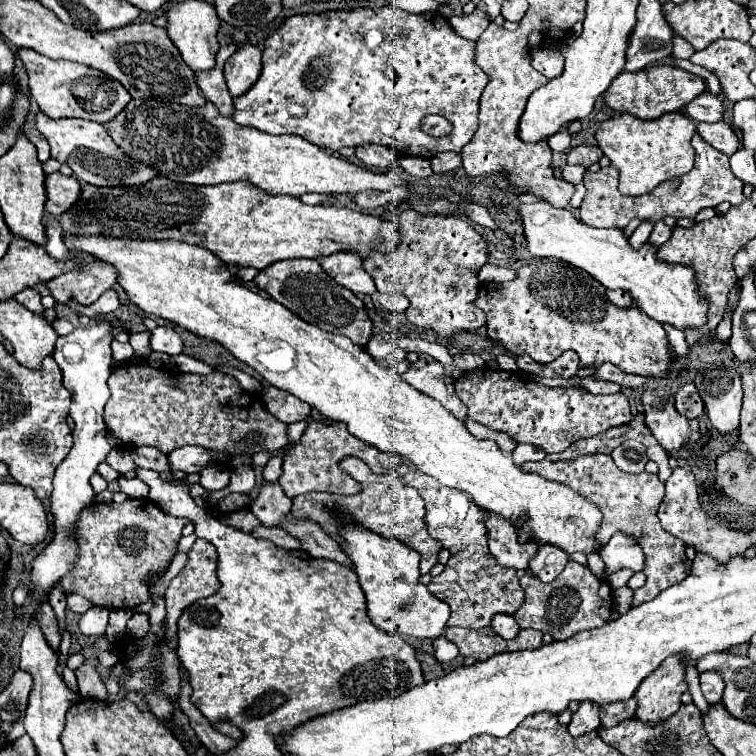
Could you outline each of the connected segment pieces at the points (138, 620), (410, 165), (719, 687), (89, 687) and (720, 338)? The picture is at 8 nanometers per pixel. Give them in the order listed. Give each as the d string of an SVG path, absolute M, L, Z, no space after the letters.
M136 612L130 620L128 620L128 632L134 636L146 636L150 630L150 622L148 622L148 614Z
M402 156L402 158L400 158L400 166L402 166L408 174L412 174L412 176L416 176L416 178L428 178L428 176L432 174L432 170L430 170L430 160L424 160L424 158Z
M702 672L700 674L700 688L702 688L708 704L714 706L716 702L720 702L720 692L724 690L724 682L720 680L720 676L716 676L716 672Z
M84 662L84 668L80 668L78 676L78 684L80 684L80 696L84 700L106 700L108 698L108 690L98 674L98 670L90 664Z
M728 312L728 316L718 324L718 328L716 328L716 332L714 332L714 340L716 340L716 342L726 342L728 336L730 336L730 312Z

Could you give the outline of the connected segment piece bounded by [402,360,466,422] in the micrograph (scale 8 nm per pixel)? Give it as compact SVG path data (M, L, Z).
M430 360L418 370L410 368L402 374L402 378L422 394L438 400L456 420L466 420L466 406L454 394L454 380L444 374L444 366L440 362Z

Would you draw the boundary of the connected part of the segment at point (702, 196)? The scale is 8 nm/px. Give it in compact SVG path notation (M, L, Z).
M698 132L692 138L692 146L696 148L694 168L688 174L682 174L682 176L672 178L670 182L658 184L650 194L644 194L644 196L630 198L630 196L620 194L618 174L612 166L600 168L597 172L586 172L584 174L586 196L580 206L580 220L594 228L624 228L634 218L638 218L638 220L660 220L664 216L694 218L702 208L718 206L724 200L730 204L740 204L744 200L744 194L742 194L744 182L732 174L732 170L728 166L728 156L724 156L722 152L718 152L710 144L706 144Z

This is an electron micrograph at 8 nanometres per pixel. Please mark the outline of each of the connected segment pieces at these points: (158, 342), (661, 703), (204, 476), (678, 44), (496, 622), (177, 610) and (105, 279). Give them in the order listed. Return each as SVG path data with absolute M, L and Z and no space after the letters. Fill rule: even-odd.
M158 326L150 336L150 350L166 352L170 356L182 352L182 340L170 326Z
M672 656L640 682L634 694L638 700L634 718L648 726L664 722L680 708L682 692L686 692L684 672L680 672L680 664Z
M206 466L206 468L200 472L200 484L202 484L206 490L226 488L228 482L230 482L230 470L226 470L226 468Z
M672 32L672 54L676 56L676 58L690 58L692 54L694 54L694 48L682 38L682 36L678 36L676 32Z
M494 614L492 616L492 624L490 624L490 628L498 634L498 636L502 636L502 638L506 638L506 640L512 640L516 634L518 634L518 624L512 620L512 616L508 616L508 614Z
M196 540L194 546L190 548L188 562L186 562L184 570L166 588L164 598L166 598L166 624L168 624L166 642L168 642L168 646L172 646L176 650L176 620L180 618L182 610L186 606L190 606L192 602L196 602L198 598L206 598L206 596L216 594L218 588L220 588L220 580L216 574L216 548L208 540Z
M84 264L76 272L68 272L52 278L46 286L50 294L66 304L70 298L80 304L92 304L100 298L100 294L118 284L118 272L110 264Z

